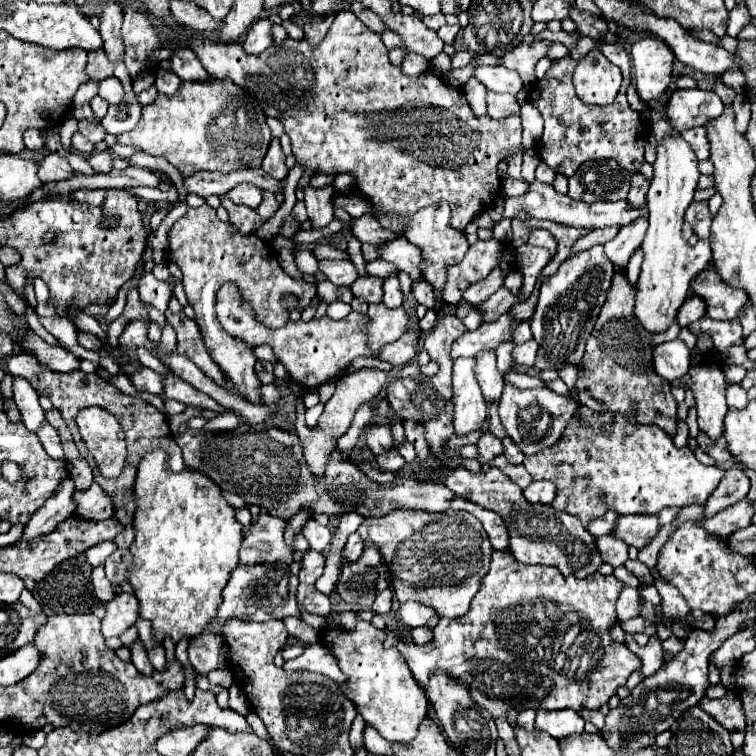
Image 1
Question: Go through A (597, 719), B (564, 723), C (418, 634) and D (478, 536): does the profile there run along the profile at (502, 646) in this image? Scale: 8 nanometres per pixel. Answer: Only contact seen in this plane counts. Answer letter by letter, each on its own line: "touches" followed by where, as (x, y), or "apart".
A: touches (588, 709)
B: touches (559, 709)
C: touches (429, 638)
D: touches (475, 592)

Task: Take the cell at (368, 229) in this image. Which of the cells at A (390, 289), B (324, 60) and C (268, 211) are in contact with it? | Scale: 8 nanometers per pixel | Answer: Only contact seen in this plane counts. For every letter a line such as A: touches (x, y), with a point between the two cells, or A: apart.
A: apart
B: touches (383, 226)
C: apart

